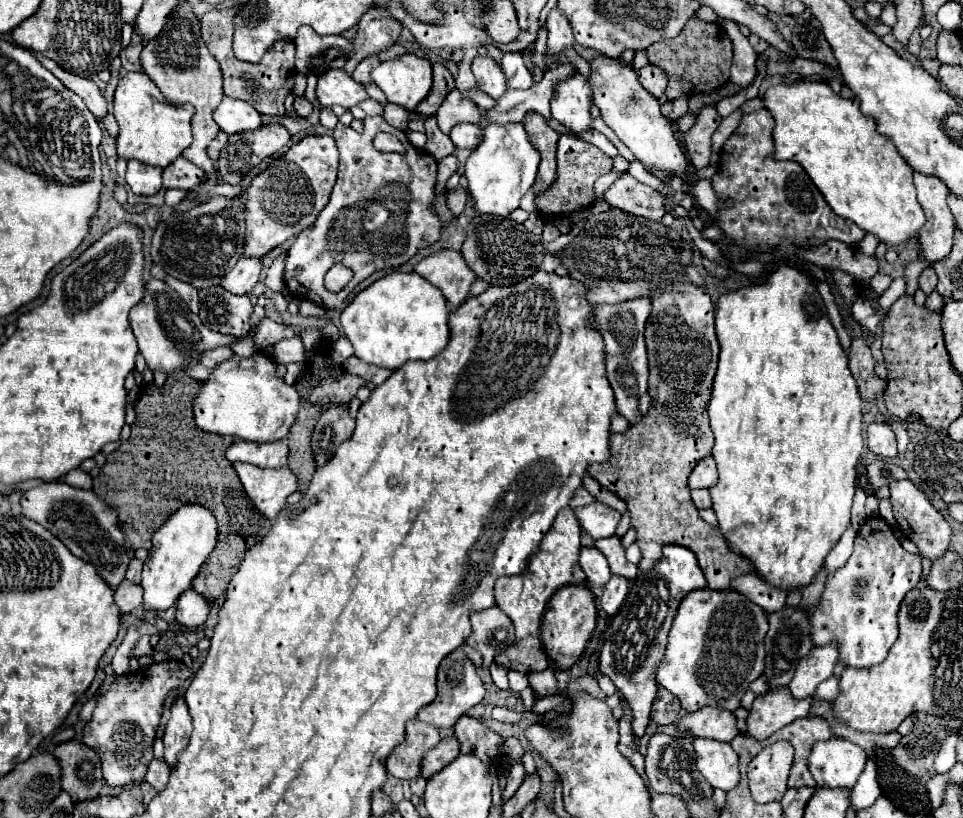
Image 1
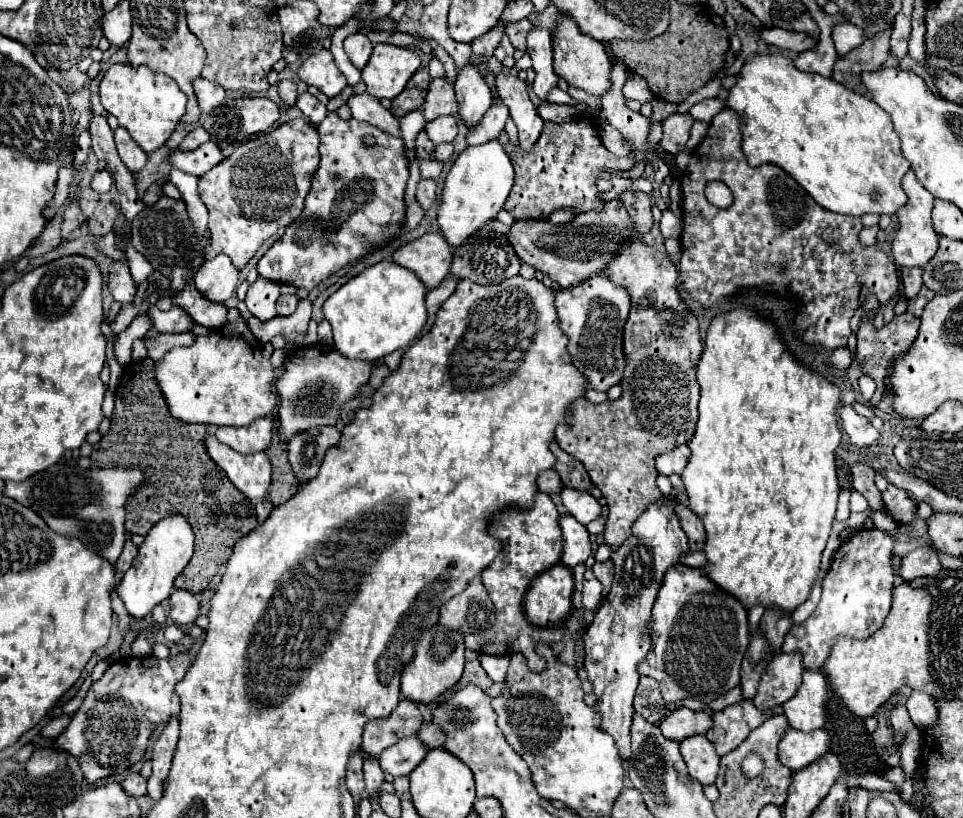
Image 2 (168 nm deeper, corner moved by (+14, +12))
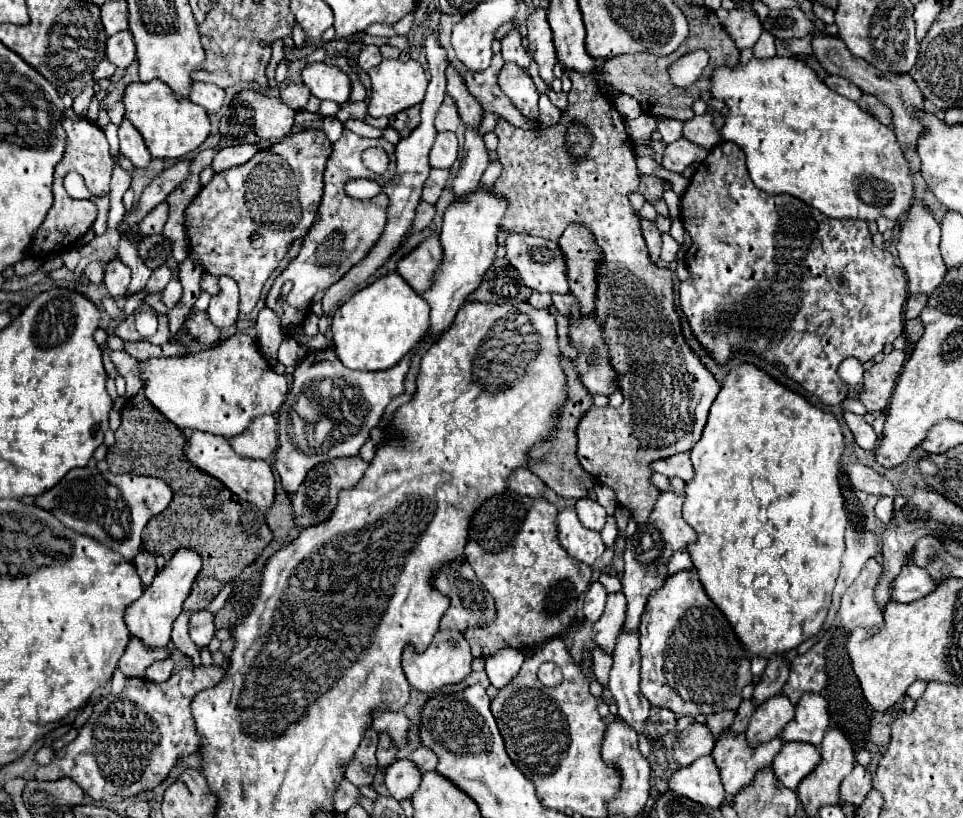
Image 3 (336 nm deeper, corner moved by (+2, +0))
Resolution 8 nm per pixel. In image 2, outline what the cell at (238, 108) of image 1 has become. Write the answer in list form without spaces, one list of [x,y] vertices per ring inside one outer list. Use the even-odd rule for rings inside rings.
[[[198,78],[192,82],[194,86],[194,94],[198,98],[198,104],[204,112],[212,112],[214,108],[218,108],[218,104],[224,104],[226,100],[226,90],[222,86],[218,86],[216,82]]]

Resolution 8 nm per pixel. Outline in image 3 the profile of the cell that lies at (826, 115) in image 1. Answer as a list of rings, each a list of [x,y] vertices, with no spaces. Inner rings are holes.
[[[774,56],[774,58],[768,58],[768,60],[754,60],[752,58],[746,66],[738,64],[736,68],[718,68],[714,72],[714,76],[712,76],[710,94],[714,98],[722,98],[726,102],[726,106],[730,108],[730,112],[726,116],[726,122],[722,126],[722,136],[724,136],[724,140],[736,142],[746,152],[746,166],[748,166],[750,178],[756,184],[756,188],[760,188],[760,190],[764,190],[768,194],[784,194],[784,192],[792,194],[792,196],[804,200],[806,204],[818,208],[828,218],[838,218],[838,220],[842,220],[842,218],[858,218],[858,220],[866,220],[866,222],[872,220],[874,222],[874,220],[884,216],[888,220],[898,222],[900,216],[910,210],[912,198],[914,198],[914,180],[912,180],[910,162],[906,160],[906,156],[904,156],[904,152],[902,152],[902,148],[898,144],[898,138],[894,136],[894,128],[878,124],[878,120],[874,120],[874,116],[870,116],[868,112],[862,112],[856,102],[846,100],[844,96],[840,96],[834,90],[826,88],[826,84],[822,84],[822,80],[816,76],[816,72],[812,68],[808,68],[804,62],[794,60],[794,58]]]

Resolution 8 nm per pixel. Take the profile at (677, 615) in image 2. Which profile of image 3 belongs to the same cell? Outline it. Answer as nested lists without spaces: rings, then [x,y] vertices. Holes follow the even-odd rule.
[[[696,570],[678,572],[666,578],[666,584],[656,590],[644,610],[640,622],[640,690],[652,706],[666,706],[678,718],[716,714],[724,710],[736,710],[742,702],[742,688],[752,682],[750,658],[742,642],[736,638],[730,622],[724,618],[720,608],[706,596],[704,586]]]

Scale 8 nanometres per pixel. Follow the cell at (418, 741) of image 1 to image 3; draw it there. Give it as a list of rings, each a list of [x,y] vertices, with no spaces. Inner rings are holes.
[[[376,712],[374,714],[374,730],[378,734],[386,732],[394,740],[394,746],[406,746],[408,744],[408,730],[410,730],[410,718],[404,712]]]

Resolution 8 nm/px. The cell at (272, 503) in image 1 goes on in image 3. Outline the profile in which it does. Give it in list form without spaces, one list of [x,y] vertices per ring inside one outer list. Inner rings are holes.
[[[190,432],[188,434],[186,456],[196,468],[202,468],[210,476],[218,478],[226,488],[230,488],[242,500],[246,500],[246,502],[250,502],[250,504],[254,504],[258,508],[270,508],[270,504],[274,502],[276,480],[274,480],[272,466],[268,462],[264,462],[264,460],[250,460],[250,458],[238,456],[230,448],[226,438],[216,436],[216,434],[206,434],[206,432]]]

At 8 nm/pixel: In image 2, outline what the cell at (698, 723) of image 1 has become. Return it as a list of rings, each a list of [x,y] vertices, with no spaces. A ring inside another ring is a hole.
[[[676,708],[660,722],[660,730],[666,738],[682,742],[694,734],[706,734],[710,730],[712,716],[706,712],[694,712],[688,708]]]

